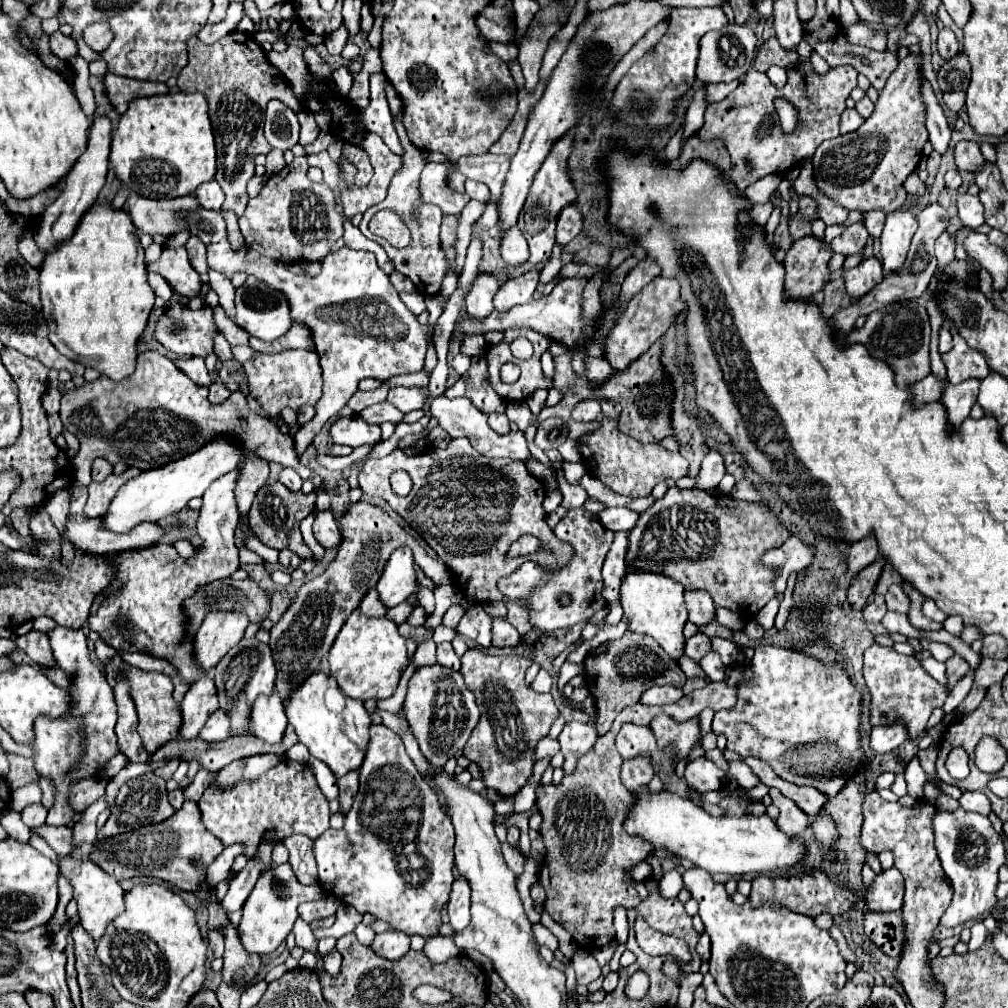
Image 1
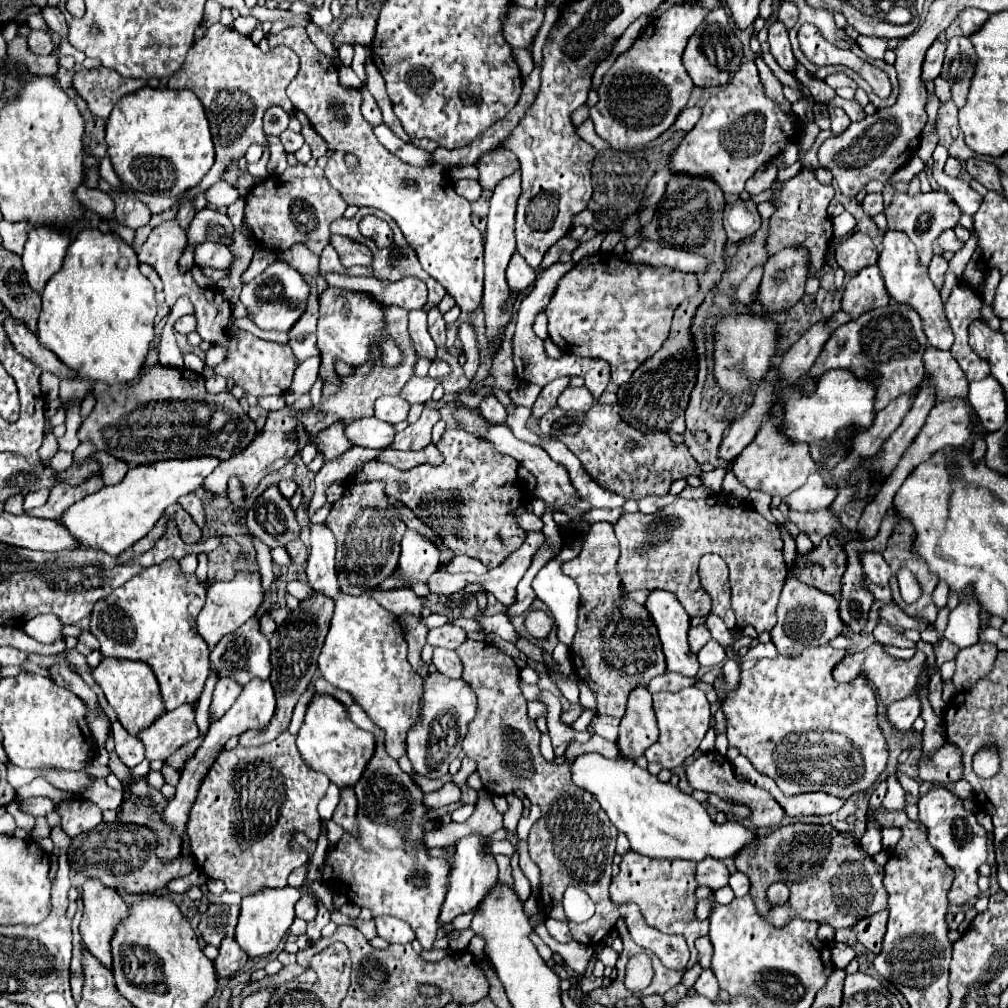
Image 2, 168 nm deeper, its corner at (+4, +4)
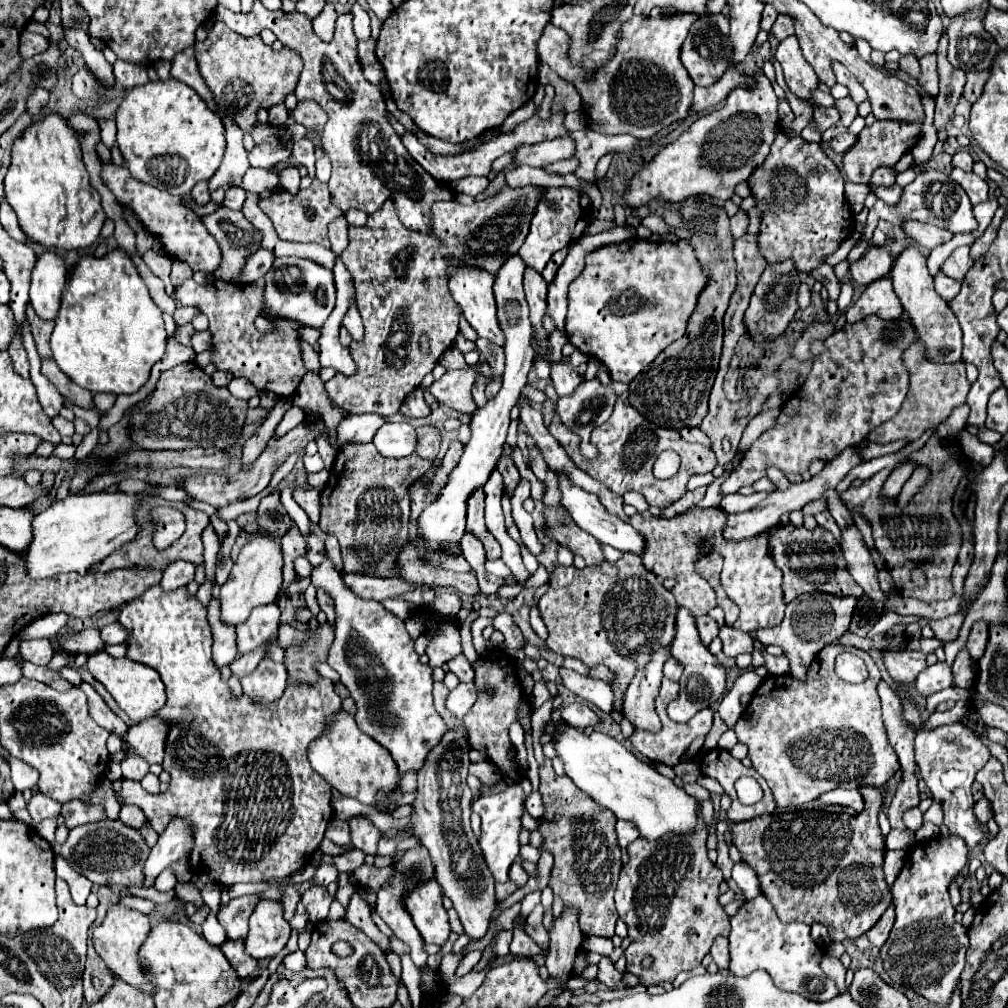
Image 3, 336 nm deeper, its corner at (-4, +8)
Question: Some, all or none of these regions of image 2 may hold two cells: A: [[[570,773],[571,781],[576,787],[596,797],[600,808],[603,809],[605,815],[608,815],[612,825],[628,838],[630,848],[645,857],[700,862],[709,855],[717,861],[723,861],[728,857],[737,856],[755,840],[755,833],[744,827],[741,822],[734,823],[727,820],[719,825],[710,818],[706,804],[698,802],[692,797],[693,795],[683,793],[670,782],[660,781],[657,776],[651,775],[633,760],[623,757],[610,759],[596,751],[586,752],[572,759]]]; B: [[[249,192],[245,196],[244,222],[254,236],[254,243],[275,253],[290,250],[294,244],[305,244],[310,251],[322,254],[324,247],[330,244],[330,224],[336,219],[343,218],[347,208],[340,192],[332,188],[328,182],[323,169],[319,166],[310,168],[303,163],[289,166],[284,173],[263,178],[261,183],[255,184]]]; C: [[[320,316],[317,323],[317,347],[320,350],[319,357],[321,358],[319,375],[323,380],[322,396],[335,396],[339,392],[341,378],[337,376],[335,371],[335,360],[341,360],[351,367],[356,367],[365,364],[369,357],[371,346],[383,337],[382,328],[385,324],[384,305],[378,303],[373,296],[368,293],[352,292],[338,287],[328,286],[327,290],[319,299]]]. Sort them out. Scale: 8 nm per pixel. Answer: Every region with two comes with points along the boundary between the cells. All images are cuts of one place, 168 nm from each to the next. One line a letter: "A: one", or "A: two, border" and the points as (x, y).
A: one
B: one
C: one

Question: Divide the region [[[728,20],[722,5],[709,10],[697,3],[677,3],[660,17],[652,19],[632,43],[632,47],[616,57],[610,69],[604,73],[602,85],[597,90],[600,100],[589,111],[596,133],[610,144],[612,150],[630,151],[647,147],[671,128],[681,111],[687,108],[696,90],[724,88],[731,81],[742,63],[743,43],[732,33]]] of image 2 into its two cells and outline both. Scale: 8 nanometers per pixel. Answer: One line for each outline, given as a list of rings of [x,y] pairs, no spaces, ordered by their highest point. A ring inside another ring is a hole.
[[[684,2],[672,5],[660,17],[652,19],[648,27],[632,43],[632,47],[622,55],[618,55],[610,69],[604,73],[602,85],[597,90],[600,100],[590,108],[589,116],[594,122],[596,133],[610,144],[612,150],[630,151],[634,148],[647,147],[650,142],[654,142],[671,128],[681,111],[687,108],[688,101],[696,88],[683,65],[682,56],[690,36],[695,33],[696,28],[699,28],[701,21],[705,21],[708,12],[709,9],[697,3]]]
[[[724,6],[709,10],[705,21],[701,21],[699,28],[696,28],[684,48],[682,62],[696,90],[724,88],[731,81],[734,72],[740,68],[743,43],[735,33],[732,33],[732,29],[728,26],[728,20]]]

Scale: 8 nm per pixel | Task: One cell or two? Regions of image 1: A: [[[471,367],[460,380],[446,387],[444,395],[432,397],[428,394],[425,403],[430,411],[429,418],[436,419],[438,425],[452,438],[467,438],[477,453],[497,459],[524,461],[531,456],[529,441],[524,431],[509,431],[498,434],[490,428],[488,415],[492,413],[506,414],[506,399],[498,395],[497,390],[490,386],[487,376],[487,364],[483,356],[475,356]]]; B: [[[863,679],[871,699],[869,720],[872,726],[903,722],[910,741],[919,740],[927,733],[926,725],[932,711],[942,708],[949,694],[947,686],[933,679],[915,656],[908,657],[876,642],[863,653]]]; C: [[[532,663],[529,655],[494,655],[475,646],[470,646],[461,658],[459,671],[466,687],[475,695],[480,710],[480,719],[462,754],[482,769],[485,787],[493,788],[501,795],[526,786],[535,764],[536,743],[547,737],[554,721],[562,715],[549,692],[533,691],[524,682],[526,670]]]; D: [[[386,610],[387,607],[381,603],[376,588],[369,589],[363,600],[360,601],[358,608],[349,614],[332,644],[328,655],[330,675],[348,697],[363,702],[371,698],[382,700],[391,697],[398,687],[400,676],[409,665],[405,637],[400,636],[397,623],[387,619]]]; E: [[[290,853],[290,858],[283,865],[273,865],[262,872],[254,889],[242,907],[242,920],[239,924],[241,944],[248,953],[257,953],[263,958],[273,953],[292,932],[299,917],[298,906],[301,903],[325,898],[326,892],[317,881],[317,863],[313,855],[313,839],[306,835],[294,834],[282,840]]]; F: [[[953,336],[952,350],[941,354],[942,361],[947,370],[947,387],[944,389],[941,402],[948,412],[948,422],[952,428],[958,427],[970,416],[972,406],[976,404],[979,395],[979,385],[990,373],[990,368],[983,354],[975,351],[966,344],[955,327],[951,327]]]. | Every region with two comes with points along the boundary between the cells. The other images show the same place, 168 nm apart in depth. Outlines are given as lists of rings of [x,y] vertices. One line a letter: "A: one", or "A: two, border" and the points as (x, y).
A: two, border (443, 396), (450, 398), (465, 396), (487, 416)
B: one
C: one
D: two, border (358, 609), (369, 616), (384, 616)
E: two, border (288, 862), (295, 876), (303, 884), (318, 884)
F: two, border (980, 380), (971, 378), (964, 379), (956, 384), (947, 384)

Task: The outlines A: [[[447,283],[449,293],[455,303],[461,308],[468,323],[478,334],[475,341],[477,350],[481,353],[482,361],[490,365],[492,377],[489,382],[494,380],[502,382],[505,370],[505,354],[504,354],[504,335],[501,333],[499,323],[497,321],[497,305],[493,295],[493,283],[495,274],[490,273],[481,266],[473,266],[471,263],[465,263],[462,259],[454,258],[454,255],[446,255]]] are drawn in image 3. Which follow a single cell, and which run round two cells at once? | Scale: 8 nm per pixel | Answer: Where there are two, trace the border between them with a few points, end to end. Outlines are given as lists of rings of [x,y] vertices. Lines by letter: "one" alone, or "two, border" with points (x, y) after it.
A: two, border (478, 338), (485, 337), (502, 346)

